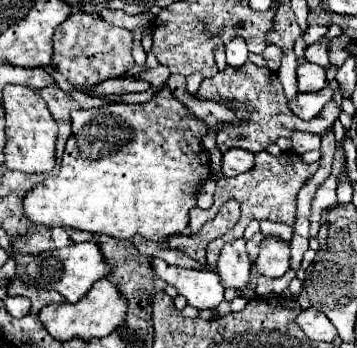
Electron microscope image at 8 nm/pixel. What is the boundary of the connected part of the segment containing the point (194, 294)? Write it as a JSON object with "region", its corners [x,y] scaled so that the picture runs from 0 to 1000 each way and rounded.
{"region":[[[429,741],[429,764],[440,793],[457,799],[468,816],[490,822],[496,839],[513,845],[524,868],[552,891],[608,885],[625,868],[630,828],[619,822],[602,776],[585,770],[524,776],[524,770],[479,764],[451,741]]]}

